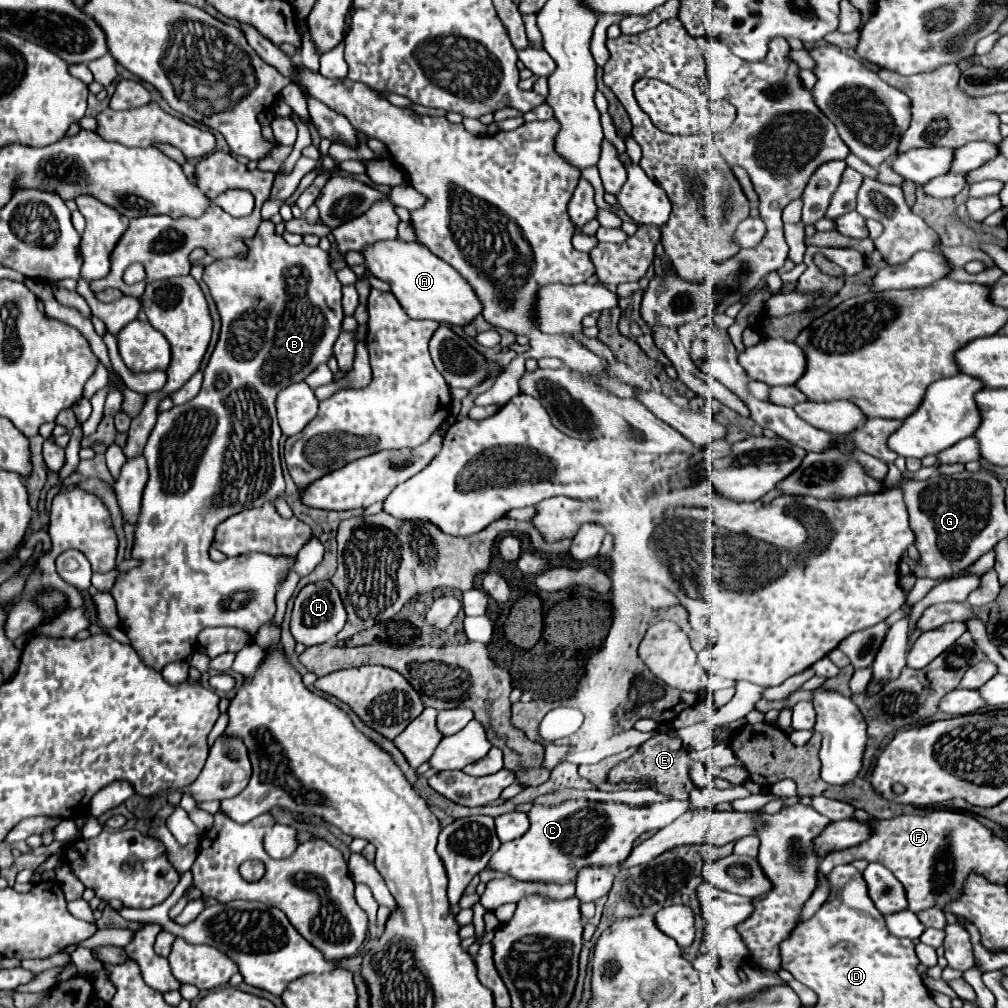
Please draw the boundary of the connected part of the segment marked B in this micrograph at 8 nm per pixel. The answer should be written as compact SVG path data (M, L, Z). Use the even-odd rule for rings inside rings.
M263 221L247 245L247 259L217 259L205 267L203 281L221 315L221 335L203 371L205 379L199 395L185 405L161 413L147 439L145 459L149 481L143 489L141 513L135 523L135 541L131 549L131 559L137 559L141 565L121 573L109 589L117 605L119 625L129 637L131 647L143 663L157 673L171 661L187 659L195 651L197 635L205 627L233 625L253 635L263 623L271 621L275 615L277 585L283 573L293 565L293 557L281 559L265 553L249 553L218 563L209 559L207 551L213 541L213 531L223 519L243 509L261 507L265 501L275 501L283 495L285 481L279 454L281 429L277 423L275 399L283 387L303 381L319 363L331 359L333 343L341 333L343 321L341 283L331 265L329 251L305 243L291 247L281 235L275 235L275 225L271 221ZM237 425L245 425L245 441L241 437L231 441L231 435L237 433L233 427L237 429Z

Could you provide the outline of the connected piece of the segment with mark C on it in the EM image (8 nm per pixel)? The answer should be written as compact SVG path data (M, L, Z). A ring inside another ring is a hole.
M563 799L559 803L553 805L539 805L535 803L531 807L531 811L527 813L531 827L529 831L511 841L511 843L503 843L499 847L499 851L491 857L489 865L495 871L501 871L505 875L511 875L519 881L543 881L543 883L573 883L577 879L579 869L583 867L607 867L611 871L615 871L633 851L635 841L647 833L647 831L657 831L667 827L669 823L673 823L679 815L683 815L687 811L687 801L667 801L667 803L657 803L657 805L645 805L645 807L631 807L625 803L601 803L601 801L591 801L591 799Z

